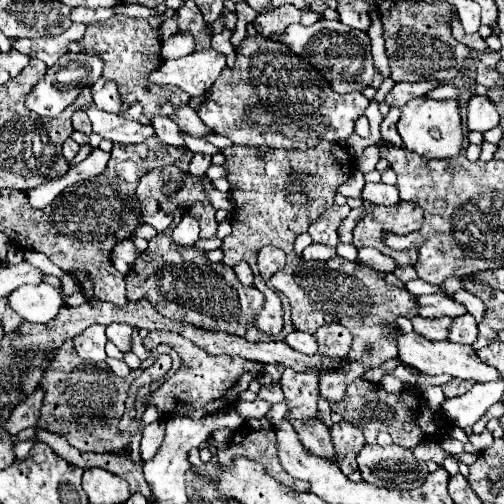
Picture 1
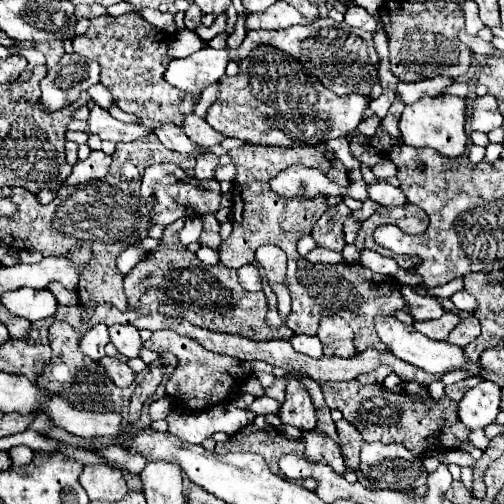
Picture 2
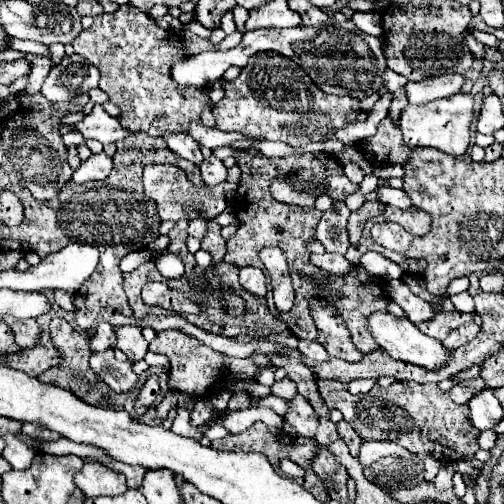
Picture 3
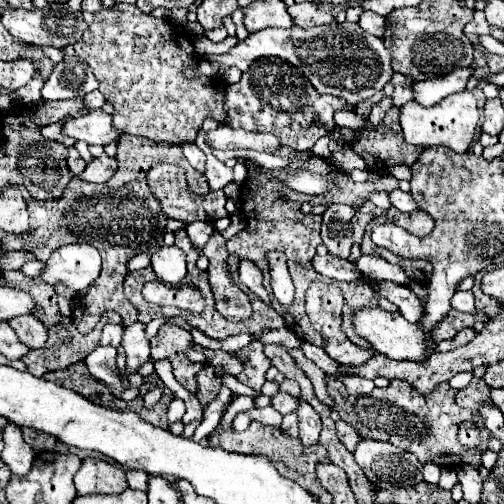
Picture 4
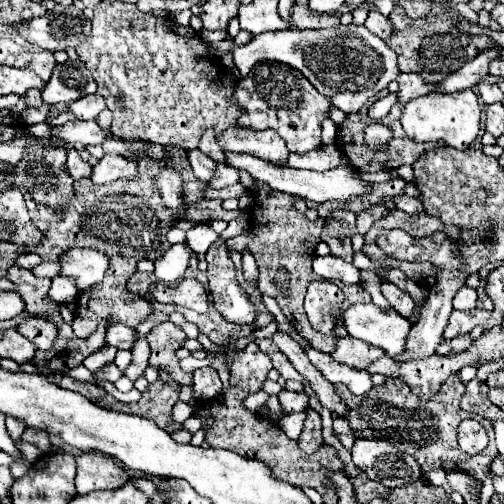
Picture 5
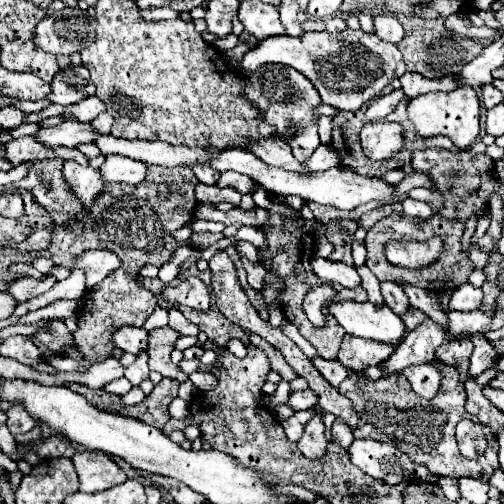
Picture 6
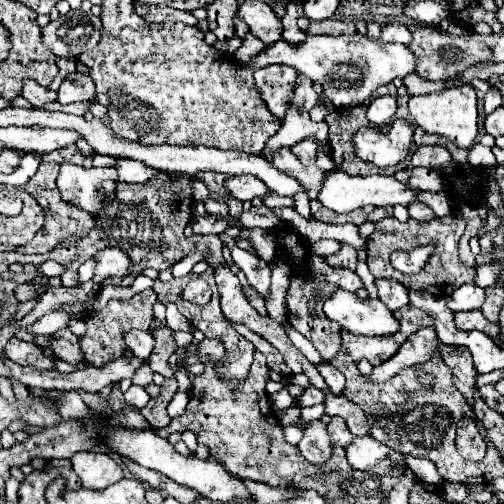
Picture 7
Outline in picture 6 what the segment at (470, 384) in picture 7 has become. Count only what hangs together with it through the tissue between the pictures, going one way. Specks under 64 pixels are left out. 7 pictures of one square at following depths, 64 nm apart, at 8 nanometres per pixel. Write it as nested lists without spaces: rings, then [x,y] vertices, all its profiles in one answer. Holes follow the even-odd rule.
[[[456,338],[456,340],[446,340],[438,350],[436,350],[436,358],[446,362],[446,364],[452,364],[458,368],[460,372],[460,378],[466,380],[468,374],[468,358],[472,354],[472,342],[468,338]]]

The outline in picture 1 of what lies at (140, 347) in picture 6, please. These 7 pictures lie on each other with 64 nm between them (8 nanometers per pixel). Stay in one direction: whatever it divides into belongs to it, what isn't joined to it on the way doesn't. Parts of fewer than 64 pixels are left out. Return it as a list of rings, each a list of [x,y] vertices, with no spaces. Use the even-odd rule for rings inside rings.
[[[94,324],[92,328],[84,330],[78,338],[74,338],[74,348],[80,352],[80,356],[88,362],[98,363],[107,358],[105,352],[106,326]]]

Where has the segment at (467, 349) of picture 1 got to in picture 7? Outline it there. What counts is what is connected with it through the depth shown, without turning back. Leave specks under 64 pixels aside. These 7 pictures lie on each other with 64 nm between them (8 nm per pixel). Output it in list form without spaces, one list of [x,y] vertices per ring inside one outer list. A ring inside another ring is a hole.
[[[336,290],[324,302],[324,314],[358,336],[392,336],[400,328],[382,300],[360,300],[346,290]]]

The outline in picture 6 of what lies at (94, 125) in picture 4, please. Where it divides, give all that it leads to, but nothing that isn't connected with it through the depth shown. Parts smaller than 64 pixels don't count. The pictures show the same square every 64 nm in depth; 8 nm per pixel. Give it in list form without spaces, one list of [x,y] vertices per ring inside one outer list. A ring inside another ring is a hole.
[[[68,120],[60,126],[54,128],[42,128],[36,138],[38,142],[44,142],[48,146],[80,146],[86,142],[94,142],[98,132],[94,130],[92,124],[84,124],[78,120]]]

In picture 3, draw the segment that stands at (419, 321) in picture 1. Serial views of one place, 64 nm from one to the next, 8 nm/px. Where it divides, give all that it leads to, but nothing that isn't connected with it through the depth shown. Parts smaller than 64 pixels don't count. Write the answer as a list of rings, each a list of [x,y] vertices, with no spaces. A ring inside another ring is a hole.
[[[438,312],[432,320],[420,322],[418,328],[420,332],[424,332],[426,336],[432,336],[436,340],[444,340],[452,330],[456,330],[458,326],[466,324],[472,320],[472,314],[462,314],[462,312]]]

